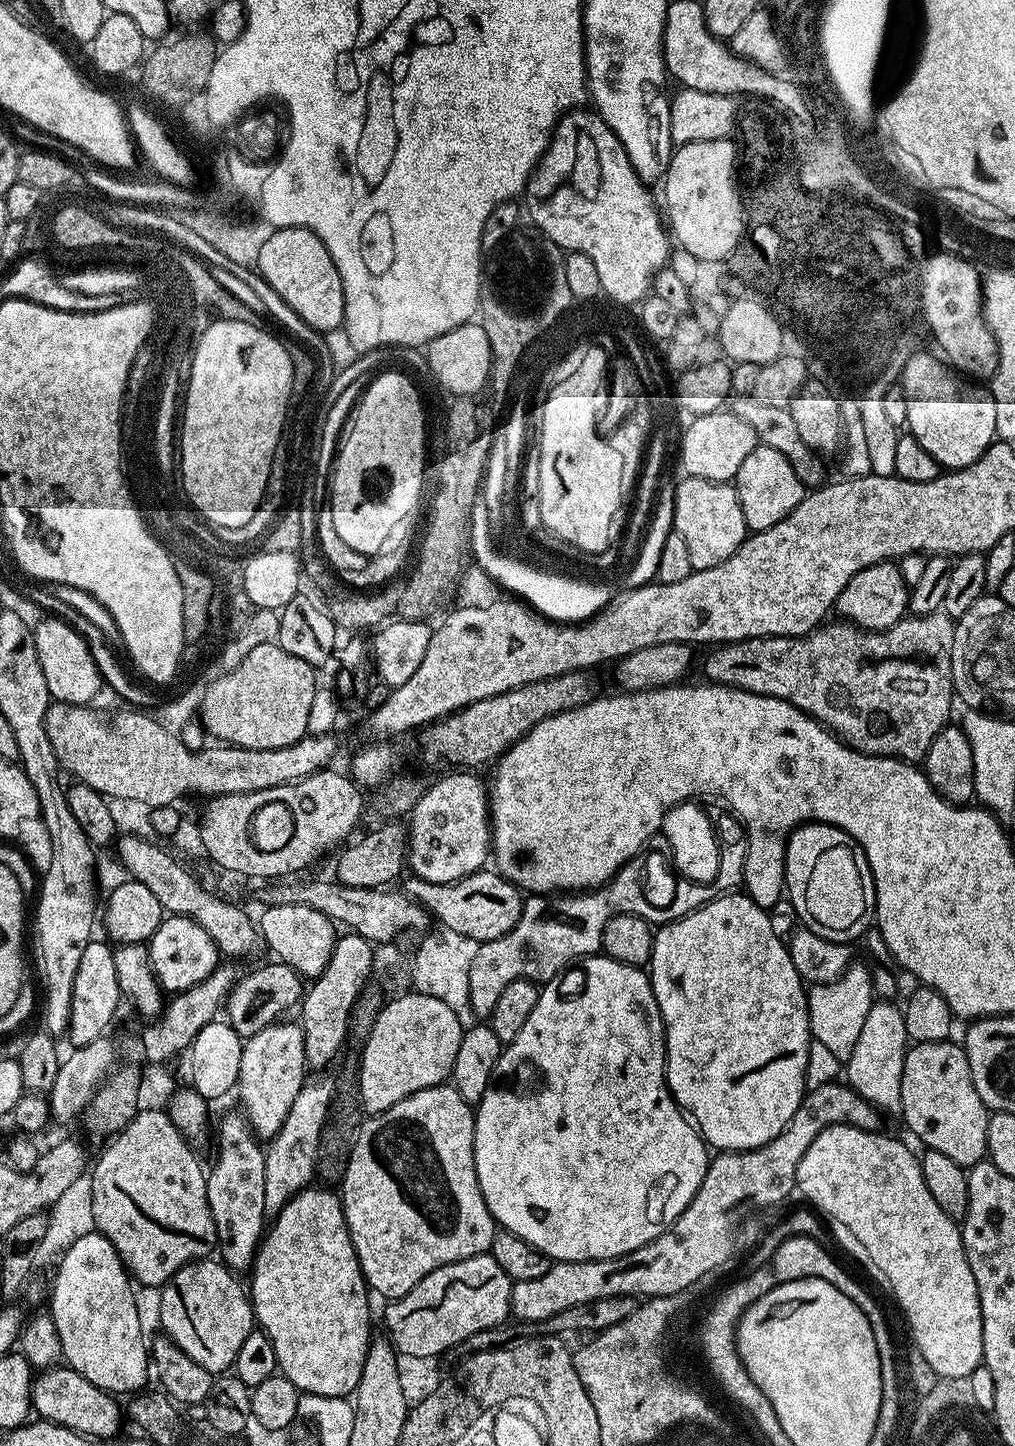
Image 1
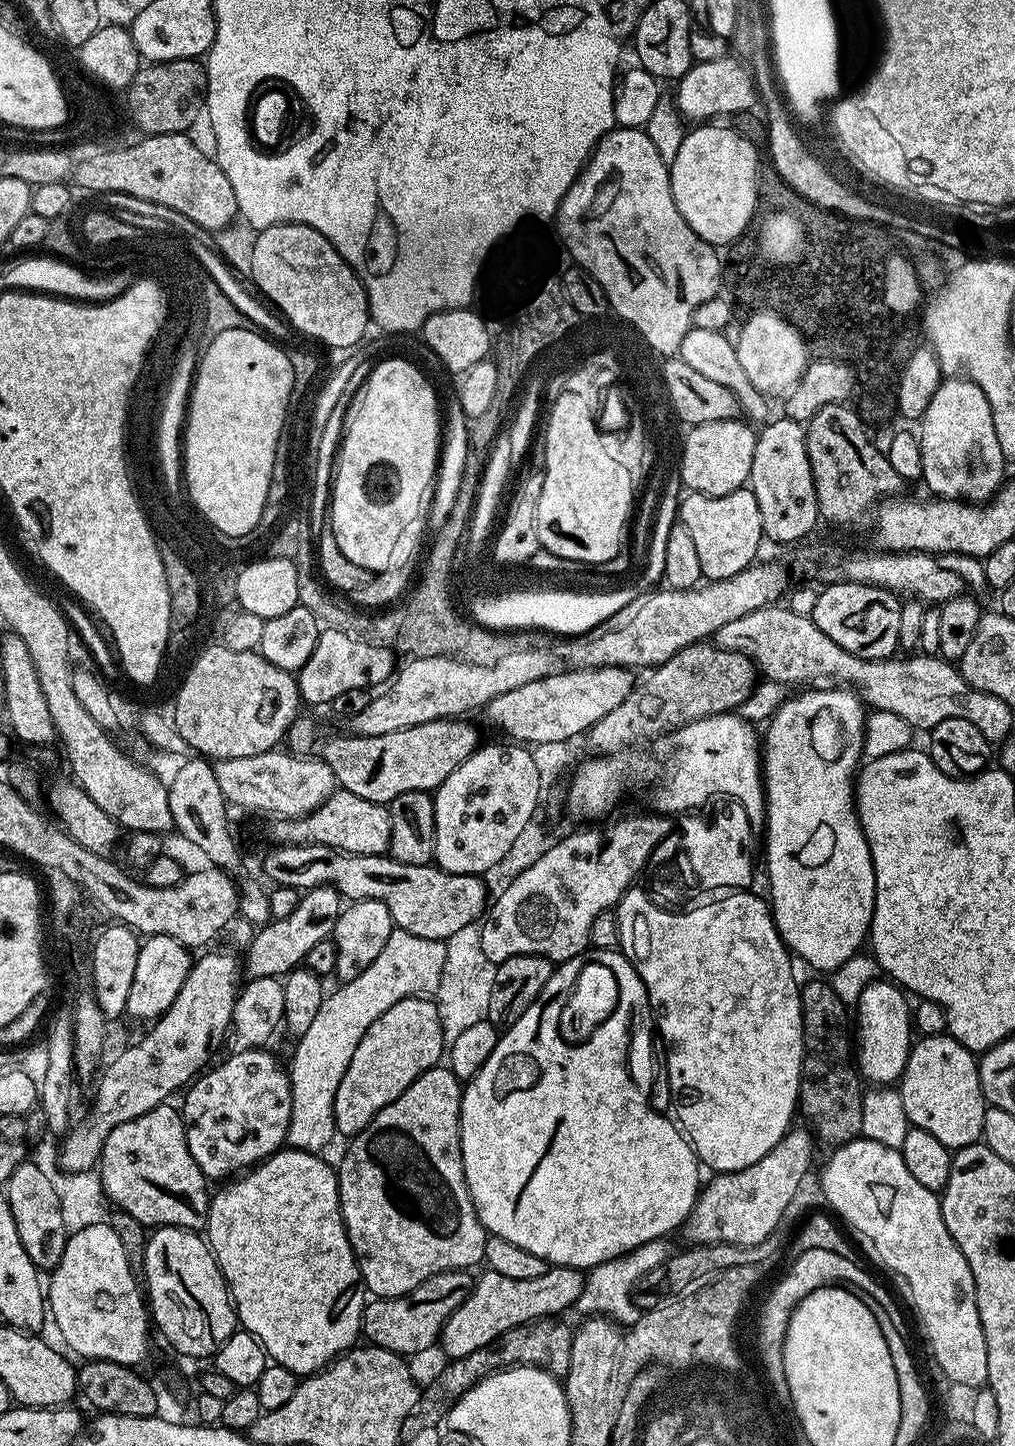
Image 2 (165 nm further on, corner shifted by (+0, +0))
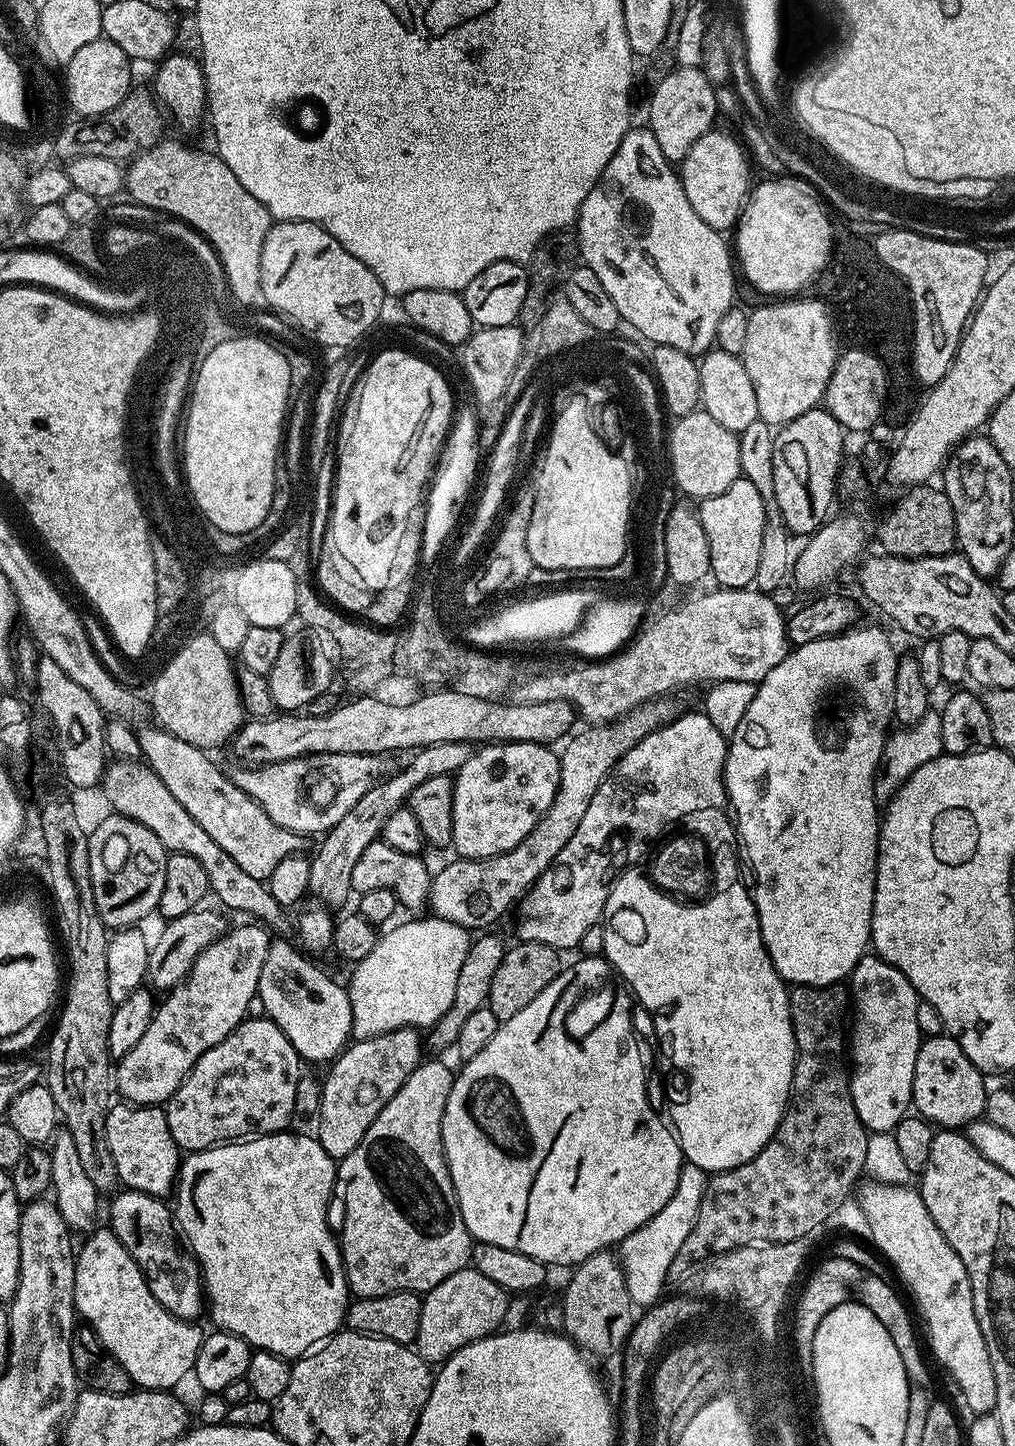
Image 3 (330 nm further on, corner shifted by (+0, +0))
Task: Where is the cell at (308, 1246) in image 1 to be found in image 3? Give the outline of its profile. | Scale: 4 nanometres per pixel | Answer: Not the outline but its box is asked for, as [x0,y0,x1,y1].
[174,1130,350,1358]

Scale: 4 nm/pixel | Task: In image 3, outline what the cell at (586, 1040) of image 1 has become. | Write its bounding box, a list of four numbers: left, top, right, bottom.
[442,955,686,1266]

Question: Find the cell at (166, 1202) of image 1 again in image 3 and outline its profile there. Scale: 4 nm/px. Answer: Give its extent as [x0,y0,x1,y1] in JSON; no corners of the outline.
[106,1103,182,1197]

